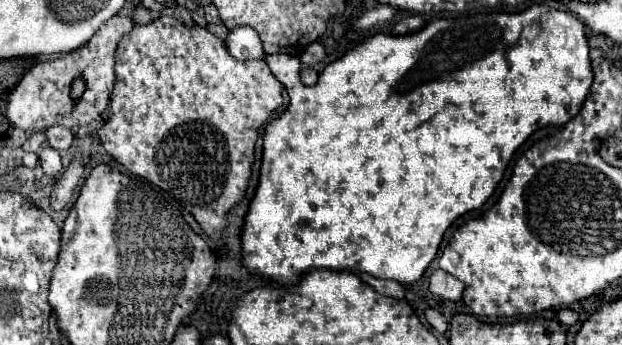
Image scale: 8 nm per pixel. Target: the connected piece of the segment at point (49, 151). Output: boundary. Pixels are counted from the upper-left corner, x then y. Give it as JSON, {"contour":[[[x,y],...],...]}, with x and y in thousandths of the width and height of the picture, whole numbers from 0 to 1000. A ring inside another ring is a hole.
{"contour":[[[69,429],[69,441],[63,446],[63,470],[66,470],[66,481],[69,481],[76,510],[88,510],[92,516],[98,504],[98,493],[101,493],[98,452],[85,429]]]}

